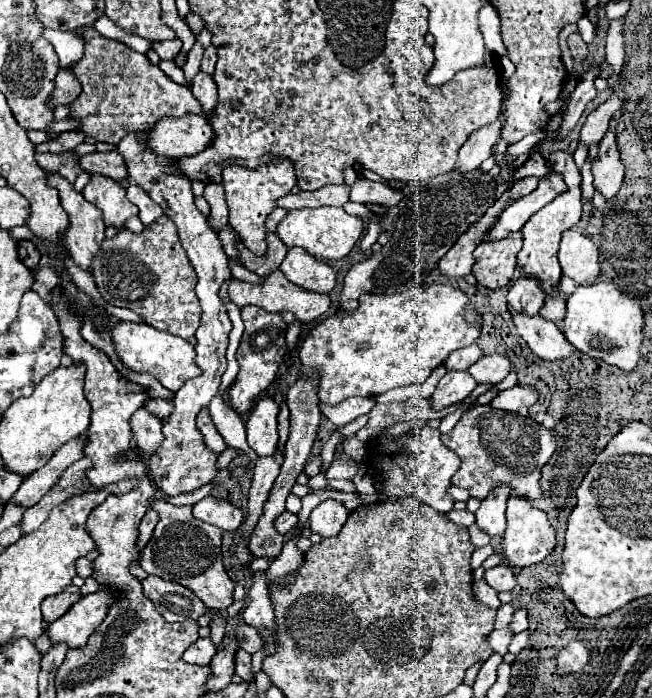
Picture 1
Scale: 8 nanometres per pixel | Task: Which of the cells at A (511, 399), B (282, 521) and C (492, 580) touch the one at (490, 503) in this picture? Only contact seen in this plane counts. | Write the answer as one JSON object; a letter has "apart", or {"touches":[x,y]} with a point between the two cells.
{"A":"apart","B":"apart","C":"apart"}

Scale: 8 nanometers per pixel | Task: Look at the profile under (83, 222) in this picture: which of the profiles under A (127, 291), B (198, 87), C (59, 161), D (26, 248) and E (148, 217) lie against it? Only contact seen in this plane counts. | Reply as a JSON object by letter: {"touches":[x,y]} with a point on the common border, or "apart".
{"A":{"touches":[96,254]},"B":"apart","C":{"touches":[62,176]},"D":"apart","E":"apart"}

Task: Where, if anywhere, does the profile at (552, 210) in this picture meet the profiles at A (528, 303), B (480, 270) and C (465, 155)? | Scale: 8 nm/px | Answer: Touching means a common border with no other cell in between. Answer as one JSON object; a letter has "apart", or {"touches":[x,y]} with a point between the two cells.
{"A":{"touches":[538,282]},"B":{"touches":[521,246]},"C":"apart"}

